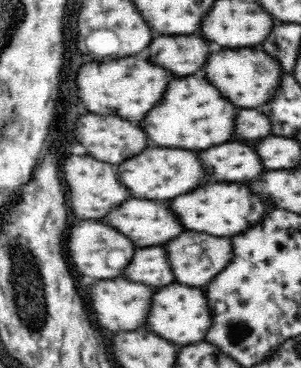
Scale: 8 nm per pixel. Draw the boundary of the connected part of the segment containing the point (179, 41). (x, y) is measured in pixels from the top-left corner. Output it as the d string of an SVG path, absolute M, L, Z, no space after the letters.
M179 35L179 37L157 37L149 43L149 61L165 67L171 75L175 77L185 77L185 75L193 75L195 71L199 71L205 63L209 55L209 43L199 37L199 35Z

